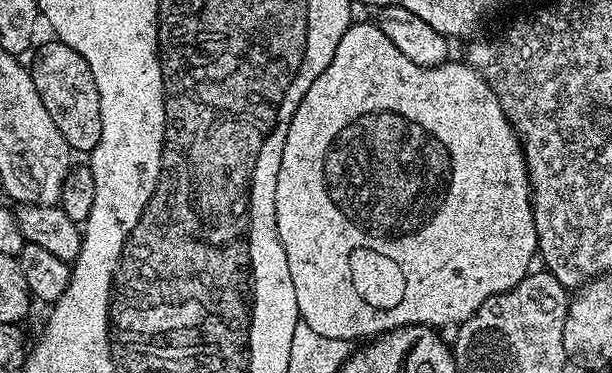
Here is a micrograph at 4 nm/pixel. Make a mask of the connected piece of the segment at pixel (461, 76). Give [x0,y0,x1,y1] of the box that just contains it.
[275,21,538,344]

